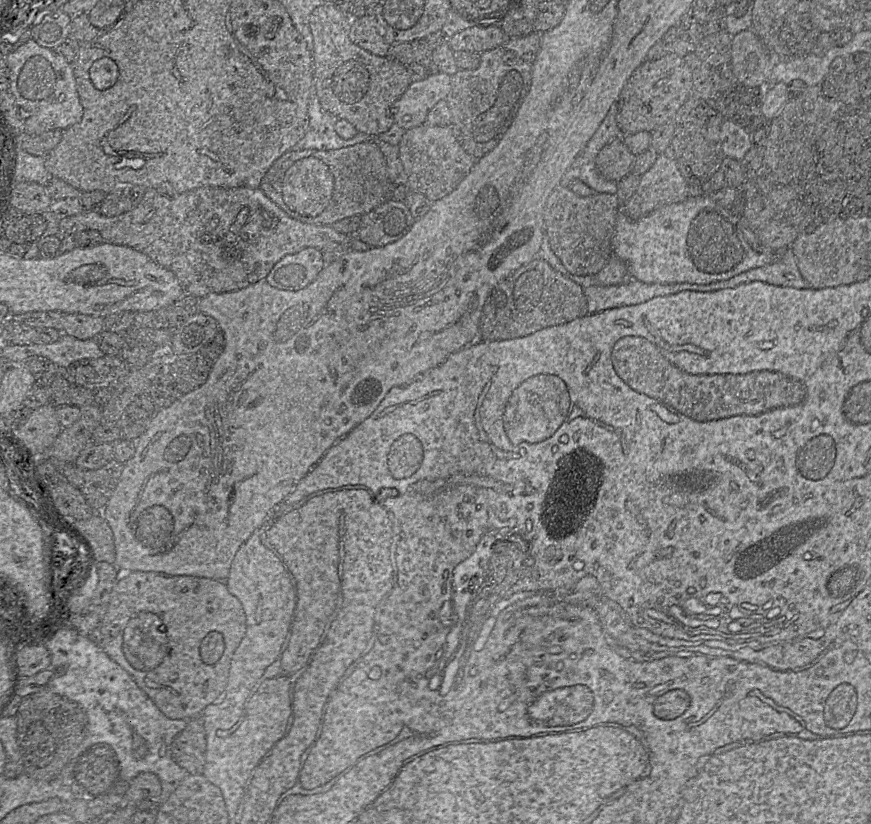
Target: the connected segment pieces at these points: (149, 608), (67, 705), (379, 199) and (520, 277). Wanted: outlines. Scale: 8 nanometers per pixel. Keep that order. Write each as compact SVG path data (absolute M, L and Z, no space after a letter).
M126 572L122 573L115 584L106 613L100 627L91 633L94 640L107 655L125 669L136 684L148 695L157 708L170 719L189 720L198 717L210 704L218 701L226 687L234 652L240 645L246 633L246 614L241 602L232 595L225 581L216 581L195 576L167 576L153 572Z
M48 687L22 698L16 714L17 743L23 773L35 780L52 781L76 759L75 751L87 736L88 716L78 703L53 693Z
M361 142L336 150L287 151L273 163L259 188L290 217L331 226L344 218L367 214L392 199L394 183L379 145Z
M535 258L492 289L483 307L476 341L495 342L520 338L587 317L588 304L583 289L545 260Z

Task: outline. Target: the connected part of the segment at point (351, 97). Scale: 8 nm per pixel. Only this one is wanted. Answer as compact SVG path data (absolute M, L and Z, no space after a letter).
M322 3L310 14L309 25L314 44L312 51L313 86L321 106L336 119L347 120L360 133L380 135L393 125L393 104L407 90L412 81L406 65L387 56L371 54L350 40L351 19L350 16L341 12L334 3Z

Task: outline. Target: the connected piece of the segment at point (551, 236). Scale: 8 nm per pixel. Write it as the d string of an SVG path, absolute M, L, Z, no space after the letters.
M558 185L554 188L544 208L544 231L553 253L568 272L593 275L605 266L612 255L611 238L619 211L620 201L616 194L595 193L583 197L569 187Z

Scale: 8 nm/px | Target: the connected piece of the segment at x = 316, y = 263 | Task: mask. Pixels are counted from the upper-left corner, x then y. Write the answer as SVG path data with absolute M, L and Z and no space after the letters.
M308 247L284 256L265 280L277 289L298 291L312 283L324 266L322 251Z

